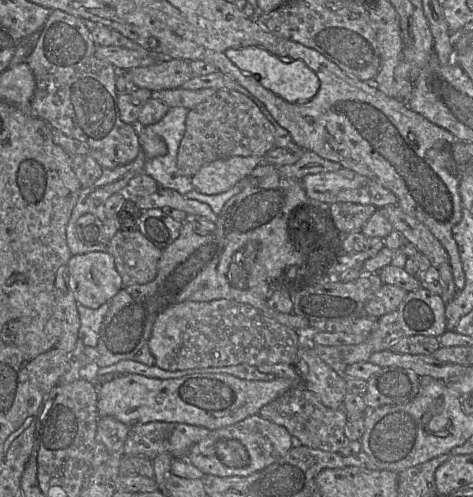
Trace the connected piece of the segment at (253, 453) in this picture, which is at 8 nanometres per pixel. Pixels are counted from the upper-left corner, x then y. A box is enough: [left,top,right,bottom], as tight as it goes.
[186,414,292,476]

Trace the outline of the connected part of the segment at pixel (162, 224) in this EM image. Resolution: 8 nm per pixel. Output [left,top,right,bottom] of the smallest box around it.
[138,208,181,250]

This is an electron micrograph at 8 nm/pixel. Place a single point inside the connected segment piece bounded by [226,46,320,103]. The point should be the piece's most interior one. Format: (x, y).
(292, 80)

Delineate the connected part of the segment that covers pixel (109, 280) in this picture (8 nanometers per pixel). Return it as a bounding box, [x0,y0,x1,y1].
[68,252,123,309]

